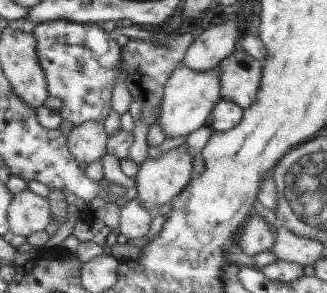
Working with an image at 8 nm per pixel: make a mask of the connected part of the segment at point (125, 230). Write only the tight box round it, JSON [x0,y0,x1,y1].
[119,197,154,243]

